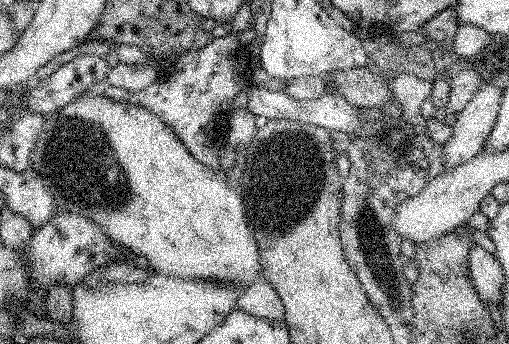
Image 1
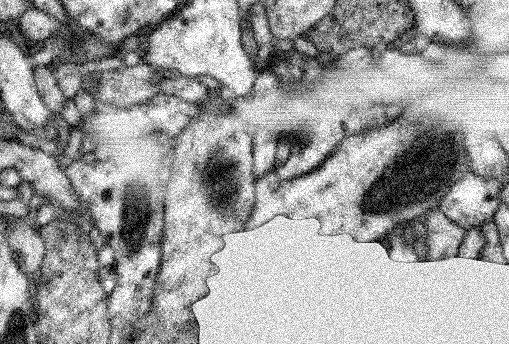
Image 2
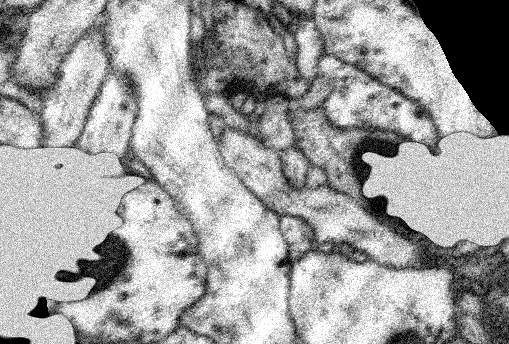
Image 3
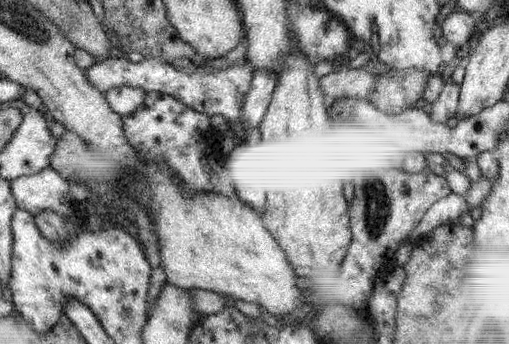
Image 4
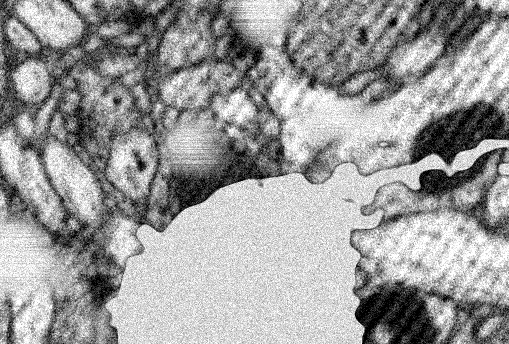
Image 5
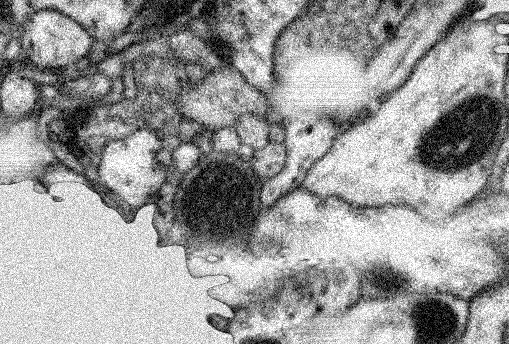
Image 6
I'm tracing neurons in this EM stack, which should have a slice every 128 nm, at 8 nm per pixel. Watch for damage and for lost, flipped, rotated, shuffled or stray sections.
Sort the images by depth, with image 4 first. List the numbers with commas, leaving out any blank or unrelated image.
4, 2, 1, 5, 6, 3

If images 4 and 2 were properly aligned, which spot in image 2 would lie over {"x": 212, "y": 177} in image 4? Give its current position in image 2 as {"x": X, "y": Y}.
{"x": 296, "y": 173}

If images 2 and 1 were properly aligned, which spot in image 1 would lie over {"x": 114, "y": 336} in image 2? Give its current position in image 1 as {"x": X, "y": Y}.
{"x": 404, "y": 335}

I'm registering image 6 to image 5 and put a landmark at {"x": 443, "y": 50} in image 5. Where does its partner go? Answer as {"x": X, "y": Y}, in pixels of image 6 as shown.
{"x": 433, "y": 38}

